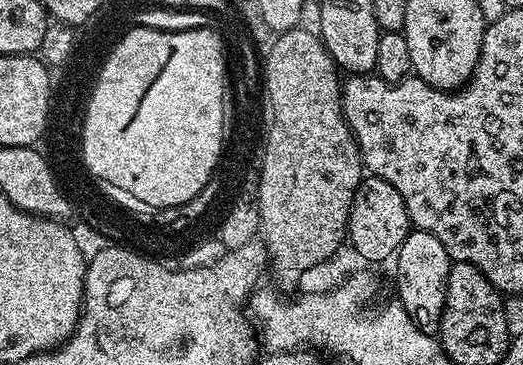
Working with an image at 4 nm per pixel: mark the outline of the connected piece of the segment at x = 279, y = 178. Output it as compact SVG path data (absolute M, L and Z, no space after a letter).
M299 26L277 33L274 45L266 52L266 60L264 56L264 98L274 100L278 128L270 132L270 154L262 184L261 216L266 216L266 227L260 233L270 240L269 259L286 272L306 272L324 263L344 244L350 227L350 207L364 179L362 155L342 113L340 69L321 39L311 29L310 32Z

